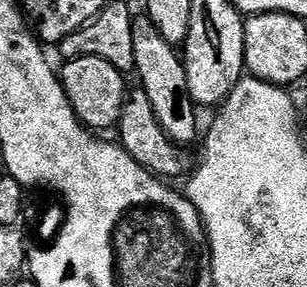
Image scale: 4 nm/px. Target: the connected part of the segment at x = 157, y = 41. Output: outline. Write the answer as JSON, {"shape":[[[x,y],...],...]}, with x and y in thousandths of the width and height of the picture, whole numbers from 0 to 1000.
{"shape":[[[479,59],[433,63],[436,87],[436,213],[443,216],[440,272],[456,272],[453,300],[489,338],[489,366],[502,380],[502,408],[515,436],[560,481],[567,498],[616,505],[638,484],[638,397],[645,376],[619,338],[619,310],[606,296],[606,240],[590,181]]]}

